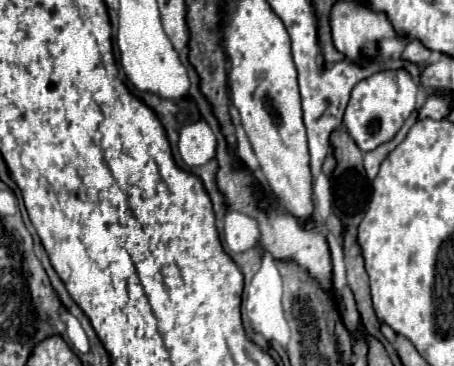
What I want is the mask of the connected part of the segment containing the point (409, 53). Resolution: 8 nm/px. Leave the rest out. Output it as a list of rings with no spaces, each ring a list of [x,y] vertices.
[[[414,39],[412,43],[408,43],[406,45],[406,49],[404,49],[404,53],[402,53],[402,59],[404,61],[410,61],[410,63],[414,63],[414,65],[424,65],[426,61],[428,61],[428,57],[430,57],[430,49],[428,47],[424,47],[424,43],[420,43],[420,39]]]

